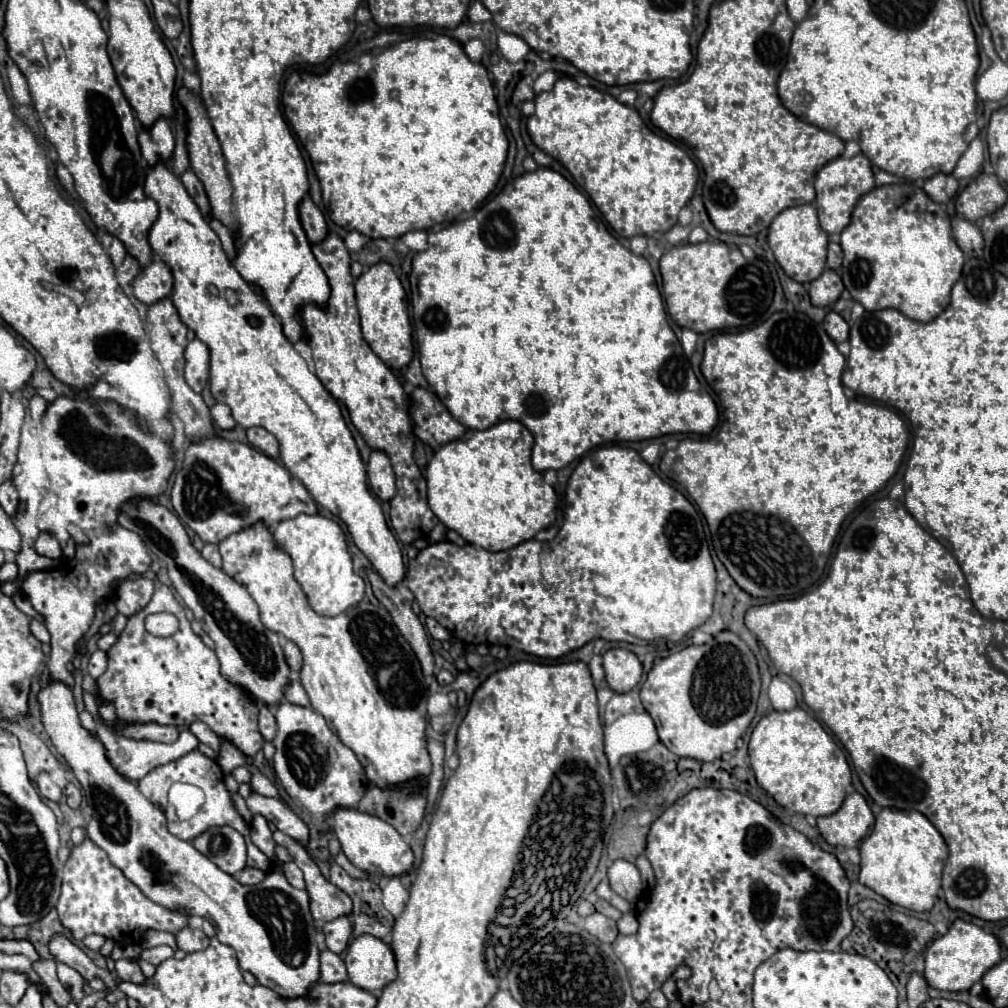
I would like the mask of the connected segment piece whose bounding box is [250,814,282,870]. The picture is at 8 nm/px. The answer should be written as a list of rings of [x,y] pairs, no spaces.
[[[254,814],[252,816],[252,822],[250,822],[250,834],[252,834],[252,842],[274,862],[274,870],[280,870],[280,862],[274,854],[274,840],[272,840],[272,830],[268,826],[268,820],[264,816],[258,816]]]

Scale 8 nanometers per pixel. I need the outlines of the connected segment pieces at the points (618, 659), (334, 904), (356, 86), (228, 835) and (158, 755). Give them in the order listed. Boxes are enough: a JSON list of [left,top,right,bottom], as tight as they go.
[[604,648,642,692],[274,830,352,922],[281,34,508,238],[192,826,246,876],[83,692,200,782]]

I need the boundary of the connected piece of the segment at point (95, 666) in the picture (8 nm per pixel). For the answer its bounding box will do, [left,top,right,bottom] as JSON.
[88,650,108,678]

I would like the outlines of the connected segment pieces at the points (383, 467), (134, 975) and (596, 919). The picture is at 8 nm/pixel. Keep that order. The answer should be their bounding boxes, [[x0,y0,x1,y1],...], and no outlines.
[[368,450,394,500],[115,960,146,984],[584,912,620,944]]

